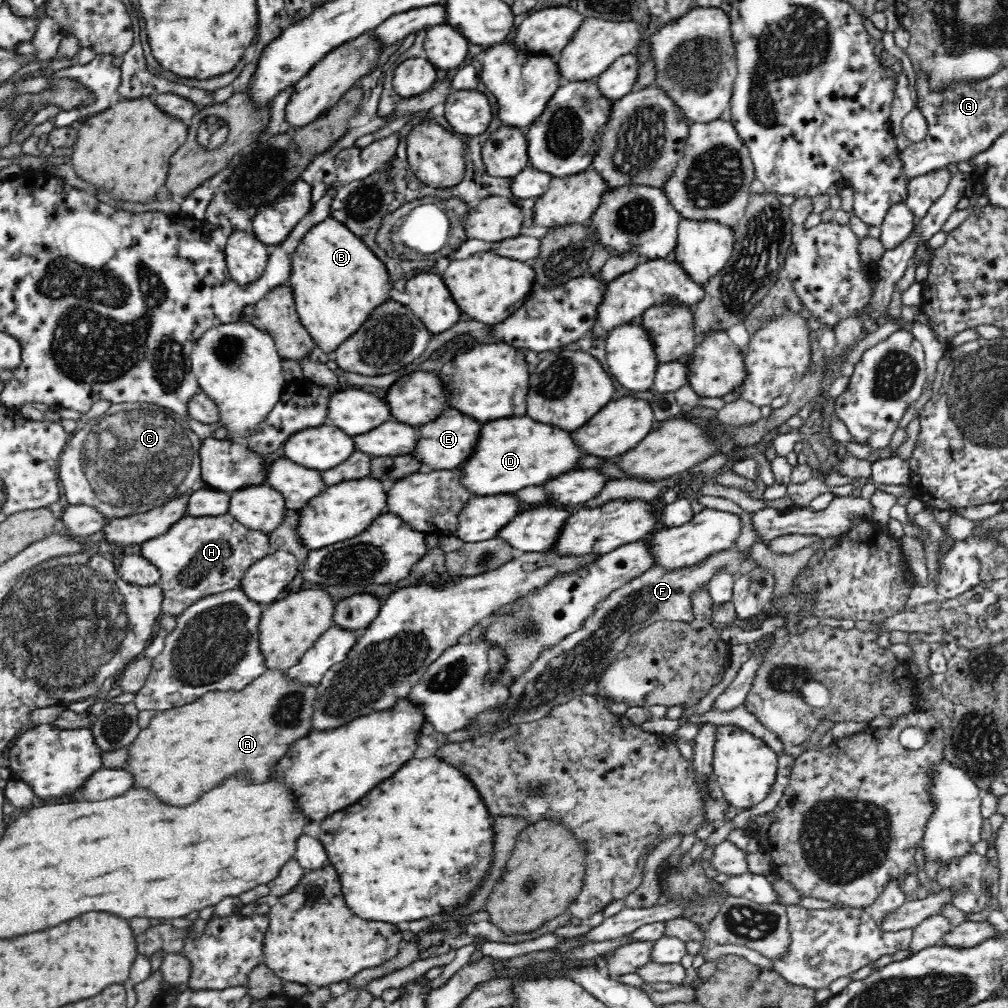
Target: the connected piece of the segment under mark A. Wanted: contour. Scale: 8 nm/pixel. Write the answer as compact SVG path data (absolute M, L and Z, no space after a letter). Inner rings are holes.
M267 669L242 690L214 690L194 702L158 712L150 720L150 728L142 730L130 748L128 770L136 776L136 786L154 790L164 802L188 806L204 792L222 784L228 776L250 770L258 782L266 782L272 768L289 754L296 742L314 729L314 706L319 698L320 683L302 683L285 670Z

